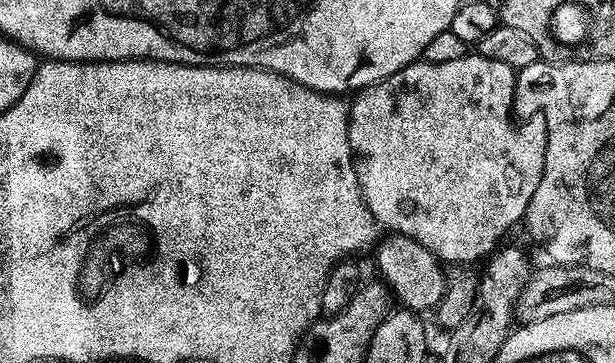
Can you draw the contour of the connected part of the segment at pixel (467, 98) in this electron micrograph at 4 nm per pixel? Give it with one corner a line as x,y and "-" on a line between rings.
472,51
469,52
468,56
462,59
453,59
451,63
430,63
423,59
414,62
412,65
407,65
402,67
402,71
398,71
394,75
390,75
386,79
382,79
378,83
373,85
368,85
366,88
359,90
351,98
350,108
348,111
348,138
350,139
350,147
352,148
352,156
356,162
356,175
358,177
358,183
360,184
360,190
364,196
364,202
366,207
370,207
370,211
374,215
374,219
381,227
385,230
391,231
393,234
409,237
414,239
418,243
422,243
422,247
426,247
426,251
430,251
435,255
436,260
444,263
448,261
453,261
456,265
464,265
467,261
476,261
481,257
481,259
487,258
489,254
493,252
501,244
500,241
504,237
504,232
507,231
511,225
521,224
524,221
524,213
528,210
528,204
530,199
534,195
535,189
538,187
538,179
542,179
542,167
544,166
544,160
546,159
546,139
548,138
548,132
546,131
546,119
544,114
539,111
532,111
527,114
528,121
524,121
521,125
515,125
512,122
512,109
514,110
514,90
516,88
516,73
510,67
506,67
506,63
498,63
495,59
486,59
480,56
479,53

